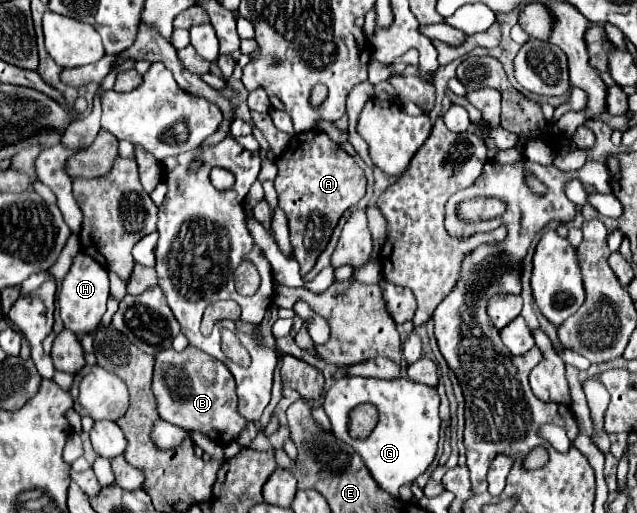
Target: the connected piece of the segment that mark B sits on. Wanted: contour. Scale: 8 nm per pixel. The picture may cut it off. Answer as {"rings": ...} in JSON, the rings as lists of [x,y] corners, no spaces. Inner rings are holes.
{"rings":[[[186,347],[180,353],[174,349],[164,349],[158,353],[152,391],[162,419],[186,431],[200,431],[222,447],[236,441],[236,437],[248,425],[248,419],[238,413],[236,385],[228,367],[196,347]]]}

